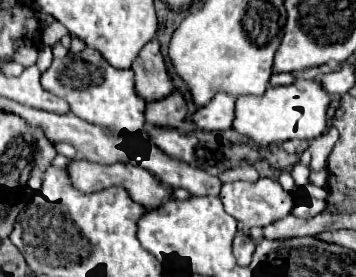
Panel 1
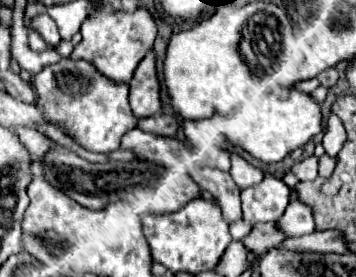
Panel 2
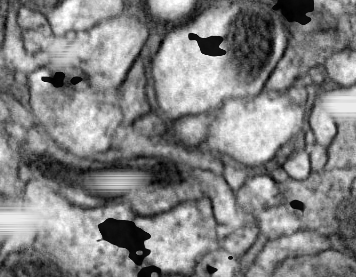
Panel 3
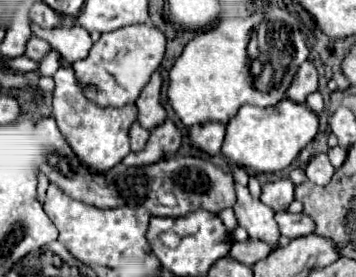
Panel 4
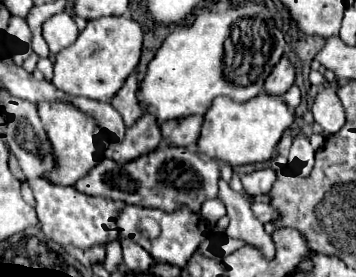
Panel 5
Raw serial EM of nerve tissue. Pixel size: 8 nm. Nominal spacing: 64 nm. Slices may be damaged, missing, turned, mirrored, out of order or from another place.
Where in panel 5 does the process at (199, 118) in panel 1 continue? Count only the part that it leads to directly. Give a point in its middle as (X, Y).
(183, 134)

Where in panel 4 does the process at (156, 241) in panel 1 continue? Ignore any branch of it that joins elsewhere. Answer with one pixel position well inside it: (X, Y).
(204, 241)

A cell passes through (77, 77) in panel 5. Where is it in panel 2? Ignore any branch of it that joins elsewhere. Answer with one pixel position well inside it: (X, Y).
(116, 44)

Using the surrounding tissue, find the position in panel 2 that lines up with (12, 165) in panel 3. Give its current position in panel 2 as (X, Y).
(14, 165)

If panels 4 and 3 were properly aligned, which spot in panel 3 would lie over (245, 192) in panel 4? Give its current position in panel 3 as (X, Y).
(223, 188)

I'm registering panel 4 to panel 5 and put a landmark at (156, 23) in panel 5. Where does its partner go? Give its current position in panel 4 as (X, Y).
(173, 34)

